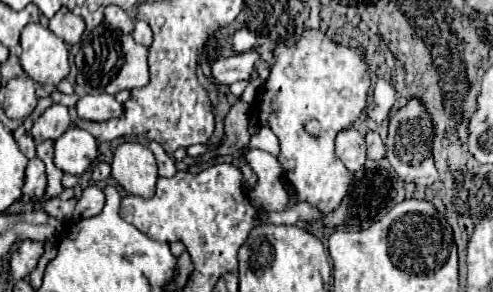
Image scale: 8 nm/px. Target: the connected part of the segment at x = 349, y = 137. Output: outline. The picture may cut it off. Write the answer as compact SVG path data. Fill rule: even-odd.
M354 128L344 130L336 136L336 154L346 164L350 172L358 172L364 168L366 162L366 144L364 136L358 134Z

